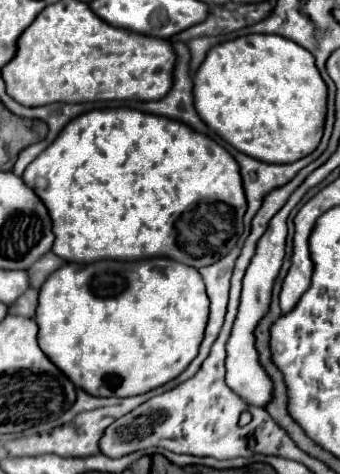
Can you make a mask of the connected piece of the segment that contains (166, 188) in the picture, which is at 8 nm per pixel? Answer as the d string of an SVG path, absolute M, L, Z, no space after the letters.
M95 109L89 113L83 113L75 117L23 173L25 185L29 185L45 203L51 215L53 223L53 233L55 233L55 243L53 243L53 253L63 257L65 261L77 261L77 263L89 263L89 261L101 261L101 259L119 259L119 261L139 261L139 259L149 259L149 257L167 257L173 261L179 261L183 265L189 265L193 269L201 269L205 265L213 265L221 257L225 257L237 237L243 233L243 215L247 209L243 185L241 185L241 175L237 169L237 161L213 139L193 131L189 125L181 121L173 121L167 117L159 115L149 115L141 113L135 109Z

